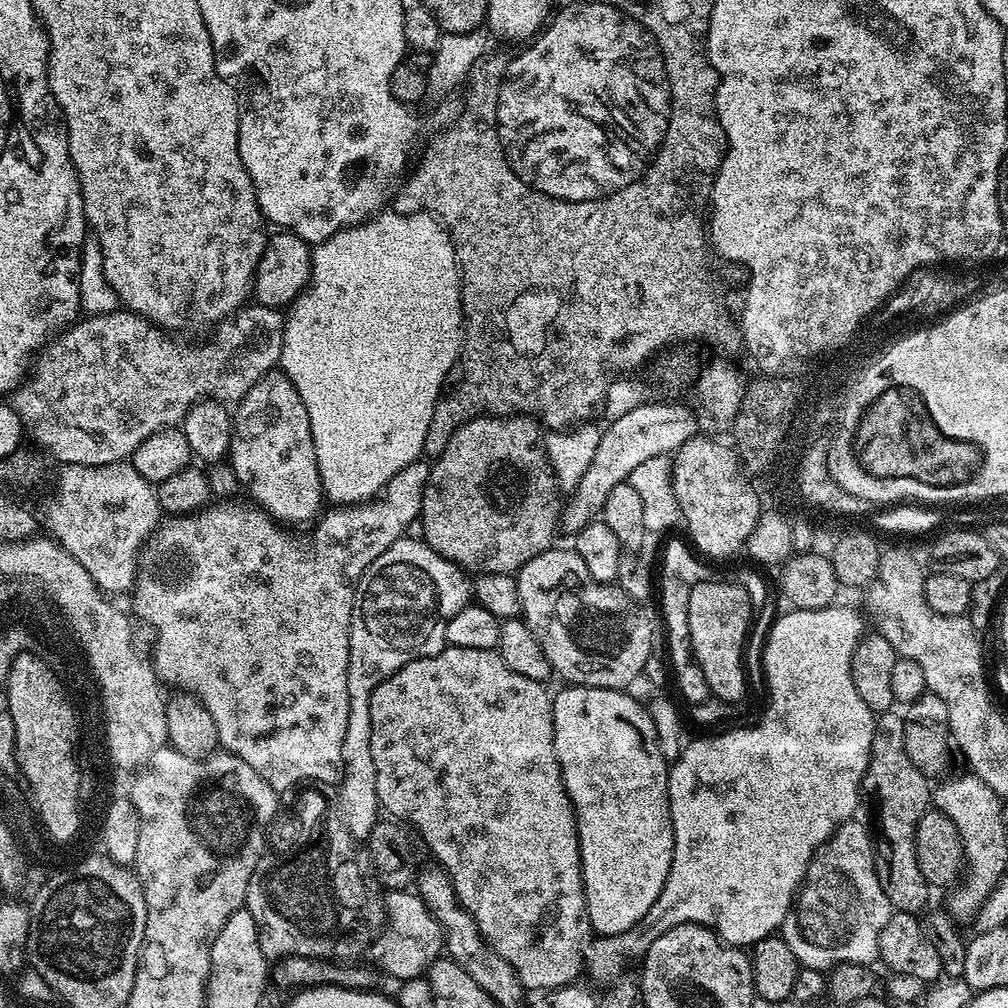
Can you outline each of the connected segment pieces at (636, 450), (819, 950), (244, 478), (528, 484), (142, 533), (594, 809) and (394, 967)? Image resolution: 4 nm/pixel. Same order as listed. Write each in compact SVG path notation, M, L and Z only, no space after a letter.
M647 402L640 404L636 409L628 414L622 414L617 420L611 421L607 425L609 427L605 432L599 433L600 441L598 448L594 454L592 463L588 472L585 474L583 481L575 485L572 501L566 504L566 528L569 528L572 534L575 534L589 523L603 509L606 502L606 494L610 494L610 490L614 490L614 486L625 483L630 474L634 474L634 469L642 466L642 462L646 462L649 458L655 456L663 456L665 454L675 454L679 452L680 447L697 435L696 418L688 408L683 408L680 404L653 404Z
M853 818L847 820L845 824L841 824L839 830L836 831L818 851L816 851L814 858L808 867L808 872L804 876L804 883L798 893L798 899L794 904L794 911L784 920L782 938L790 946L790 950L794 950L797 961L799 961L803 967L831 970L838 964L871 965L873 963L872 959L875 961L880 955L880 935L882 934L882 926L886 926L886 922L892 917L894 909L892 903L886 898L886 894L882 890L882 882L878 882L873 833L870 831L869 825L867 828L866 825L859 824L858 821L859 819Z
M279 370L267 372L235 405L231 460L232 472L240 479L241 486L257 500L253 501L263 511L281 525L311 525L317 519L315 516L319 514L320 507L326 504L324 486L318 470L318 458L314 450L314 438L310 430L310 414L306 414L306 406L294 382L290 382L290 378Z
M477 414L454 430L454 434L448 439L446 446L433 460L436 461L431 461L428 469L428 481L422 494L418 528L424 531L422 533L424 543L433 548L439 556L446 557L447 560L465 570L476 568L477 573L507 572L515 574L520 571L521 566L530 562L530 558L538 558L538 554L542 554L557 543L556 531L562 528L562 500L560 504L562 484L557 479L556 469L548 458L545 435L536 434L536 424L530 422L527 414Z
M131 462L106 466L66 464L59 469L60 486L48 508L48 528L55 542L89 571L105 594L124 592L138 580L142 549L162 520L156 488Z
M564 686L560 693L552 696L552 725L554 726L554 750L558 758L558 766L562 774L562 782L566 786L566 794L576 811L576 825L578 826L578 842L580 843L580 865L584 879L584 897L586 910L592 923L593 933L597 937L617 936L630 931L644 915L658 902L658 894L662 894L662 886L666 886L666 878L670 874L670 862L674 854L674 826L670 814L668 801L668 769L669 761L664 759L656 736L655 722L651 718L649 709L639 704L627 691L619 688L585 688L583 686Z
M393 889L385 897L386 909L392 912L392 921L376 941L372 954L378 957L383 970L398 982L425 975L445 949L445 929L415 891Z

